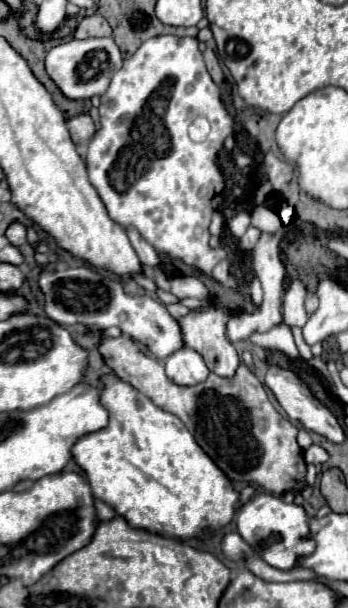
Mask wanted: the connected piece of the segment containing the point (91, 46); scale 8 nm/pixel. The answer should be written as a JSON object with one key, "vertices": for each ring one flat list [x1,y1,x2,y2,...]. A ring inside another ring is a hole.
{"vertices":[[73,38,47,52,45,70,69,100,89,100,93,96,105,94,113,74,121,68,121,62,123,58,113,38,87,38,87,40]]}

